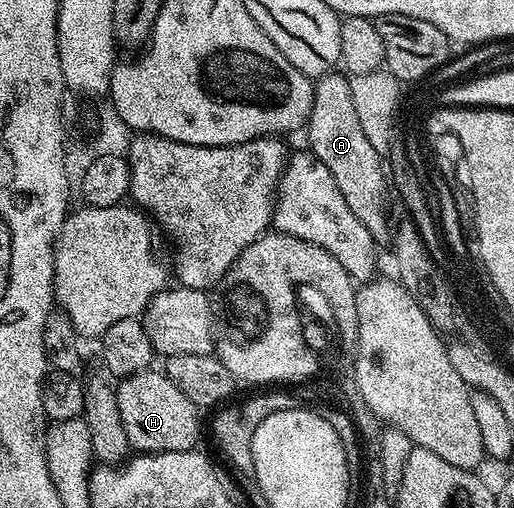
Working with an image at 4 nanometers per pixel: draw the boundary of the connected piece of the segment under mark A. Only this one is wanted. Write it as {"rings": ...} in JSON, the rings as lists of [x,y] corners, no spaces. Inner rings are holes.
{"rings":[[[343,71],[326,73],[324,77],[320,77],[314,82],[314,86],[313,107],[305,126],[307,141],[311,144],[308,145],[309,152],[317,159],[321,159],[321,163],[325,163],[325,167],[329,167],[329,175],[333,175],[333,179],[337,179],[337,191],[341,191],[345,203],[349,203],[349,211],[353,211],[353,215],[357,215],[357,219],[361,219],[361,223],[365,223],[368,231],[375,236],[376,242],[383,243],[383,240],[386,242],[389,237],[389,229],[387,233],[389,177],[385,172],[384,158],[369,143],[369,139],[365,139],[365,131],[357,119],[357,107],[353,107],[353,91],[348,74]]]}

